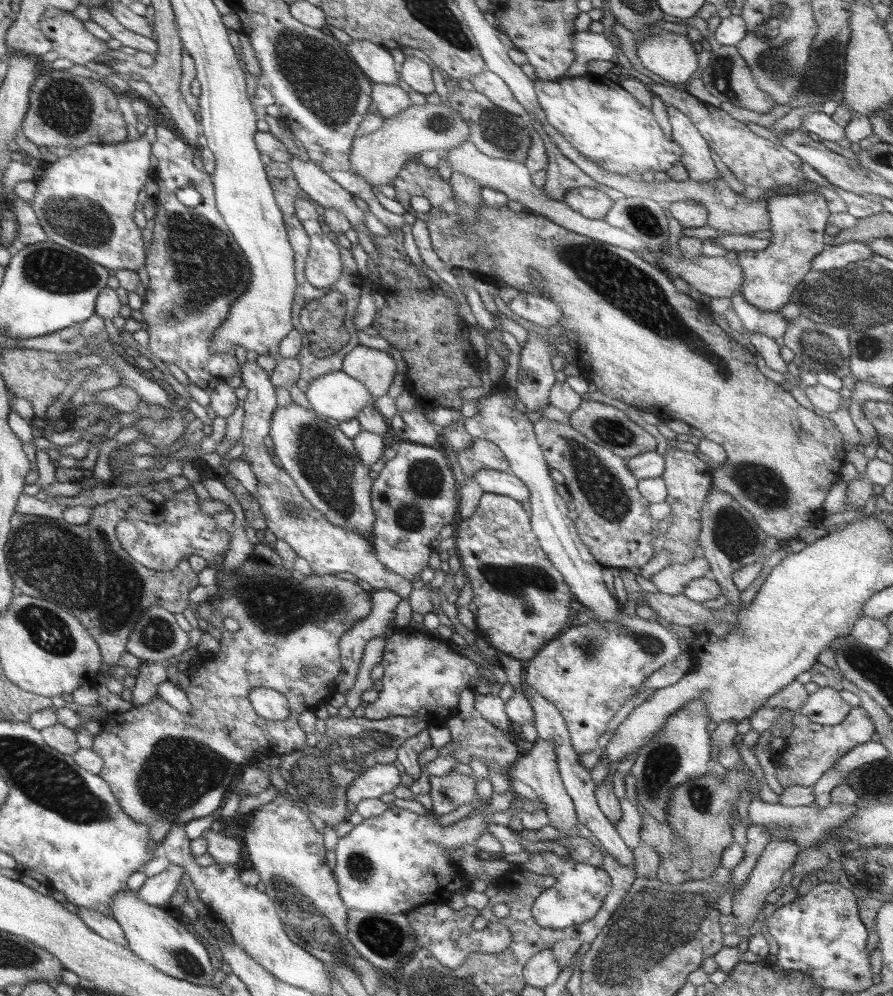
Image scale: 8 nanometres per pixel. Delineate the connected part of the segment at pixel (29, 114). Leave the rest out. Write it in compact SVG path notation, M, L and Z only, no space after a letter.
M41 70L29 90L29 106L21 122L21 132L35 148L65 146L75 150L87 144L109 146L127 142L125 126L115 104L115 94L107 84L75 76L69 70Z

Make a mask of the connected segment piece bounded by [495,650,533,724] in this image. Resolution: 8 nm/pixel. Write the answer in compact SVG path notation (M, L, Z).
M497 650L497 666L505 672L507 676L507 682L511 682L513 686L513 696L509 700L505 700L505 716L511 720L511 722L517 722L517 724L533 724L533 716L531 716L531 708L529 708L529 702L525 698L525 690L521 686L521 662L499 652Z

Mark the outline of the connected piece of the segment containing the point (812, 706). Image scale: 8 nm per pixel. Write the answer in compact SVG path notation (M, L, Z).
M817 688L813 694L807 694L807 700L793 710L793 716L801 714L809 722L819 726L835 726L843 722L849 714L849 706L839 698L839 692L833 688Z

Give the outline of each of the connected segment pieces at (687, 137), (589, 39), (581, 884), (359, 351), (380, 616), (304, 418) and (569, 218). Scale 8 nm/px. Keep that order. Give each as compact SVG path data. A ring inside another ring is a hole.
M665 106L665 112L671 126L671 142L681 152L677 164L681 164L681 168L687 170L689 180L693 182L717 180L719 174L709 158L709 148L695 130L695 126L679 110L671 106Z
M589 30L575 32L571 48L573 48L575 60L573 60L571 68L559 78L559 82L587 74L585 68L587 68L587 62L591 62L591 60L603 60L603 62L615 60L615 48L603 32L601 34L591 34Z
M551 852L531 854L531 858L521 868L527 872L533 872L533 874L553 876L555 878L553 888L561 898L581 896L585 892L587 896L597 898L599 906L601 906L603 898L607 896L607 892L611 888L607 872L601 870L599 866L595 868L595 866L579 864L573 860L567 862Z
M357 346L345 354L339 372L345 372L353 380L361 382L365 390L373 396L373 400L377 400L385 396L391 388L395 362L385 352Z
M375 590L371 594L371 612L367 614L367 618L359 620L347 634L341 636L341 672L337 678L339 694L347 694L353 688L353 680L357 676L357 666L361 664L365 644L385 632L385 626L395 616L395 606L399 604L399 600L401 598L389 590Z
M287 404L285 408L283 406L277 406L275 410L273 410L273 414L271 414L271 420L269 420L269 438L273 440L271 444L273 444L273 456L279 460L279 466L293 478L293 482L297 484L297 488L301 490L301 494L303 494L303 498L315 508L315 510L319 510L331 524L335 524L335 526L343 526L343 528L349 528L349 530L355 530L355 532L359 532L361 536L371 536L371 528L373 528L373 520L375 520L375 516L373 516L373 508L371 508L371 484L373 484L373 480L367 476L369 474L369 468L361 462L361 458L359 458L359 454L355 452L355 446L353 446L353 442L351 442L351 438L347 438L341 430L337 430L337 428L333 428L331 424L327 424L323 418L319 418L313 410L307 410L307 408L303 408L303 406L297 406L297 404Z
M465 140L465 142L461 142L461 146L457 146L457 148L449 150L449 152L445 152L445 158L439 154L439 162L447 164L447 166L453 170L453 174L463 174L463 176L467 176L467 178L473 178L475 182L479 182L481 188L493 188L493 190L497 190L497 192L503 192L509 200L519 202L519 204L523 206L523 210L529 212L531 216L541 216L543 220L549 220L549 222L561 226L563 230L567 230L567 232L571 232L571 234L579 234L579 236L585 236L585 238L603 242L603 244L607 244L607 246L617 246L617 248L621 248L621 250L631 250L631 252L633 252L633 250L643 250L643 248L647 248L639 238L629 236L629 234L625 234L625 232L621 232L621 230L617 230L617 228L605 224L605 220L587 220L587 218L581 218L577 212L571 212L569 206L567 206L563 200L559 202L559 200L547 198L547 196L541 192L541 188L535 188L535 186L531 184L531 180L529 180L529 170L527 170L523 164L519 164L519 162L509 162L509 160L499 160L499 158L487 158L487 156L483 156L481 152L477 152L475 146L473 146L469 140Z

